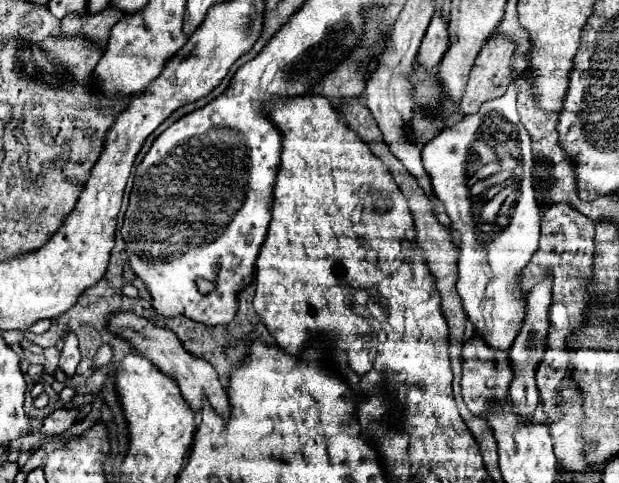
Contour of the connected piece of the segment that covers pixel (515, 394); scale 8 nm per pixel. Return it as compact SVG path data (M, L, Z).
M546 275L546 279L542 279L540 283L536 283L530 289L530 293L528 293L528 317L526 317L524 327L518 333L514 345L510 347L512 371L516 375L516 379L512 381L512 387L510 387L510 399L512 399L514 413L524 423L528 423L532 419L534 409L540 403L538 387L536 387L536 369L540 367L542 357L544 357L544 349L546 349L546 335L548 335L548 327L550 327L550 321L548 321L550 299L552 299L552 275Z

